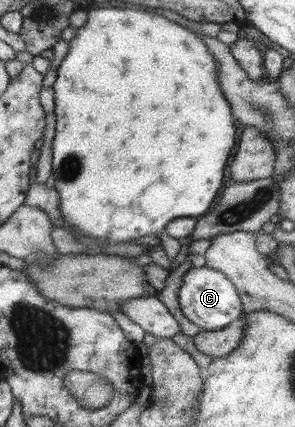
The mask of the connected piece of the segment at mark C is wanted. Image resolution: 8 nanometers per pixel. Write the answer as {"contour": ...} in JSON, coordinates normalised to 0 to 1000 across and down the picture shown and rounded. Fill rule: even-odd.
{"contour":[[[698,623],[651,625],[627,646],[600,684],[600,707],[624,742],[671,763],[678,775],[729,775],[763,768],[820,740],[814,689],[756,639]]]}

